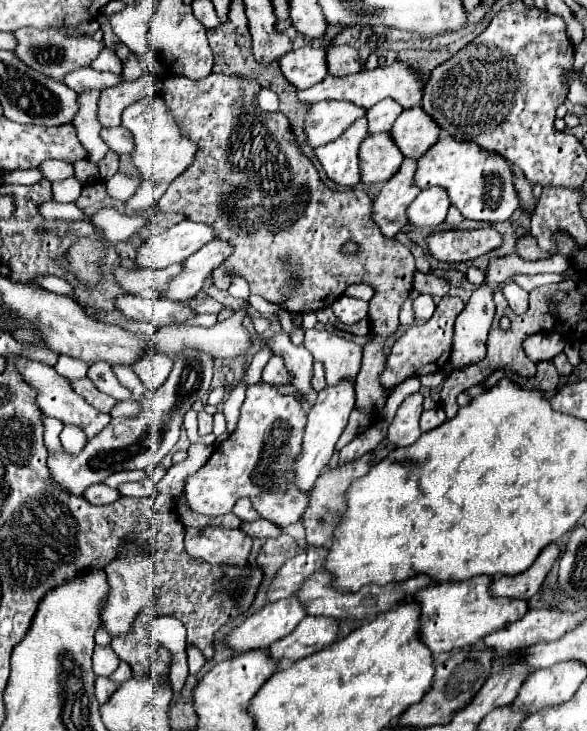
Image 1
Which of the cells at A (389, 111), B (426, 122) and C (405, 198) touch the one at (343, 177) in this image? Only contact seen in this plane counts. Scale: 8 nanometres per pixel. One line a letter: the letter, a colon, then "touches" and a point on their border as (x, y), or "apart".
A: touches (367, 125)
B: apart
C: apart

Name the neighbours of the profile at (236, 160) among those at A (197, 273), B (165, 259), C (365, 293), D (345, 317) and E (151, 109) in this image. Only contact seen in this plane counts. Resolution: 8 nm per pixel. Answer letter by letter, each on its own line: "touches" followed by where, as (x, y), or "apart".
A: touches (226, 257)
B: touches (203, 223)
C: touches (367, 283)
D: touches (337, 298)
E: touches (182, 134)

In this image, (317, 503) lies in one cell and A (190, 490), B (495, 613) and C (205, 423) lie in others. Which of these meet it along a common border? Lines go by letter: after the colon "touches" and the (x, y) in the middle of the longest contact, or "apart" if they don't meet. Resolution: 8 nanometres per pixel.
A: touches (305, 506)
B: apart
C: apart

